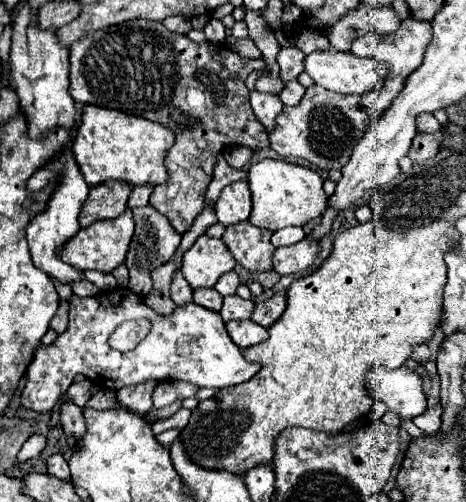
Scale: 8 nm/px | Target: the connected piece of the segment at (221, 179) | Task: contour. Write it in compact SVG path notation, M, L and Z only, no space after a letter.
M218 154L218 164L214 168L214 176L212 176L212 182L210 182L208 192L206 192L206 204L214 204L218 200L220 190L226 184L238 182L238 180L246 180L246 176L248 176L246 170L234 170L234 168L230 168L228 162L224 160L224 156Z

